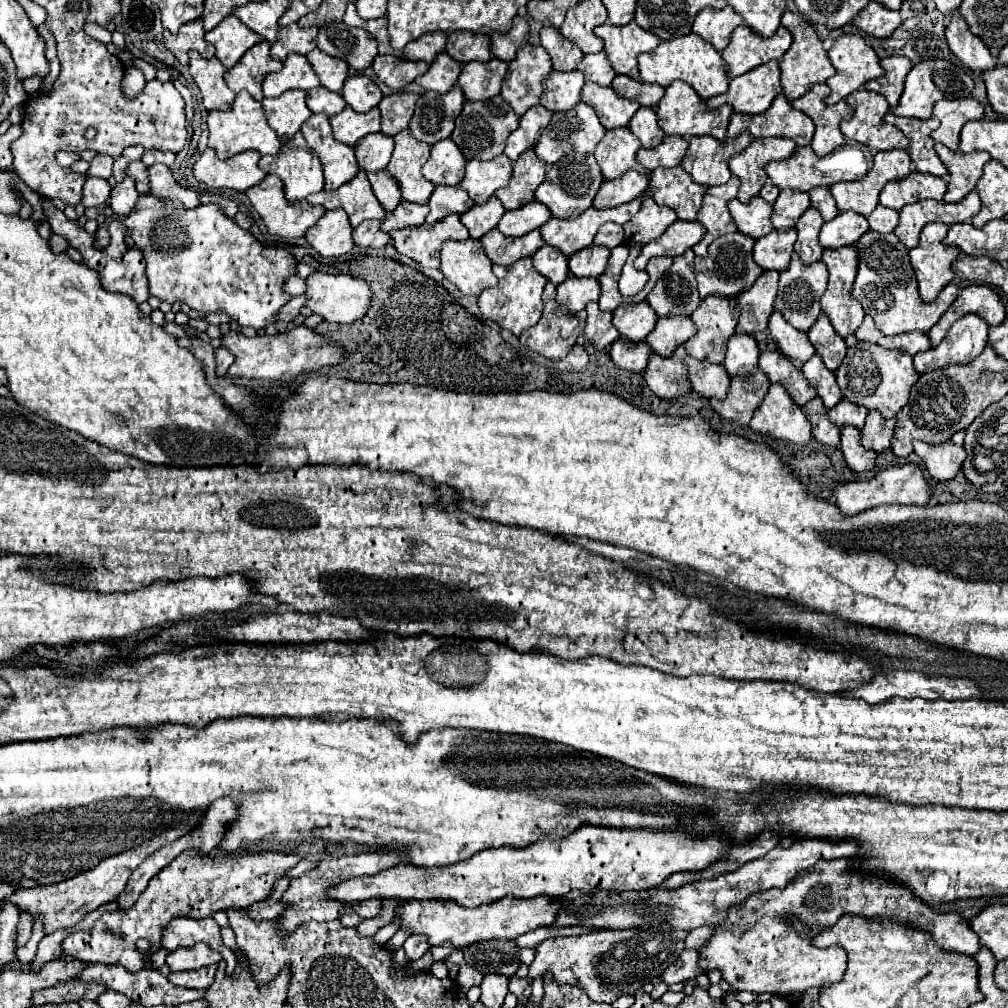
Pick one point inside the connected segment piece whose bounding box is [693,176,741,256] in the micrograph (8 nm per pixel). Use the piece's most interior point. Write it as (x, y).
(714, 215)

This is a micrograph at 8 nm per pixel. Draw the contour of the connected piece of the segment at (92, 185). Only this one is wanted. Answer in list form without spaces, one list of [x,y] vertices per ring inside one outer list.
[[[87,178],[85,186],[83,186],[81,204],[85,208],[105,206],[107,200],[109,200],[109,192],[111,192],[111,186],[109,186],[107,180],[103,180],[103,178]]]

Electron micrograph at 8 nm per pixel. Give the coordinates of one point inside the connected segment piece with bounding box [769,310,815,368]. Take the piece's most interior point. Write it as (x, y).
(794, 344)

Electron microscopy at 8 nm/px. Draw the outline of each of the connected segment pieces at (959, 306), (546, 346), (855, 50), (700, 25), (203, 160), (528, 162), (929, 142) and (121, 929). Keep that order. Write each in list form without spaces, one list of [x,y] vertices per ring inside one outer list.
[[[967,286],[959,290],[959,296],[955,298],[955,302],[949,306],[949,310],[939,318],[939,322],[927,334],[931,348],[939,346],[939,342],[947,334],[947,328],[955,320],[963,318],[965,314],[975,314],[983,318],[989,326],[997,326],[1005,320],[1005,306],[999,294],[991,290],[989,286]]]
[[[547,282],[543,290],[543,302],[545,306],[541,320],[519,336],[519,344],[549,360],[561,360],[569,354],[575,340],[583,332],[587,314],[585,310],[571,314],[569,310],[557,306],[555,286],[551,282]]]
[[[859,34],[839,36],[827,54],[837,72],[827,80],[831,94],[825,98],[825,104],[837,104],[845,96],[859,90],[867,80],[883,74],[875,50],[867,46]]]
[[[725,6],[721,10],[703,8],[693,22],[693,32],[707,40],[717,52],[721,52],[727,48],[731,32],[741,24],[743,18],[731,6]]]
[[[205,148],[193,166],[193,176],[209,188],[231,188],[243,192],[265,178],[263,170],[257,166],[259,158],[259,152],[249,150],[229,160],[219,160],[213,148]]]
[[[533,150],[523,152],[513,164],[513,176],[509,186],[503,190],[497,190],[495,196],[501,200],[505,210],[515,210],[535,200],[535,188],[545,178],[545,168],[535,158],[537,156]]]
[[[891,112],[885,114],[885,122],[897,126],[909,140],[909,156],[913,162],[913,168],[921,174],[933,174],[939,178],[947,176],[947,170],[943,166],[943,162],[939,160],[937,152],[935,152],[935,140],[931,138],[929,132],[935,130],[935,126],[939,126],[939,122],[935,118],[929,120],[915,120],[915,118],[899,118],[893,116]]]
[[[195,850],[179,854],[165,870],[161,870],[147,888],[141,892],[135,908],[127,914],[107,912],[103,914],[91,932],[73,932],[63,942],[63,954],[73,956],[83,962],[101,962],[101,964],[121,964],[129,972],[139,972],[149,966],[149,960],[143,952],[137,950],[135,942],[139,938],[149,940],[149,954],[155,954],[163,946],[163,930],[171,918],[195,918],[203,920],[213,916],[219,910],[229,908],[247,908],[255,902],[267,898],[273,890],[273,884],[285,874],[287,868],[293,868],[299,862],[295,854],[251,854],[227,860],[203,860]]]

